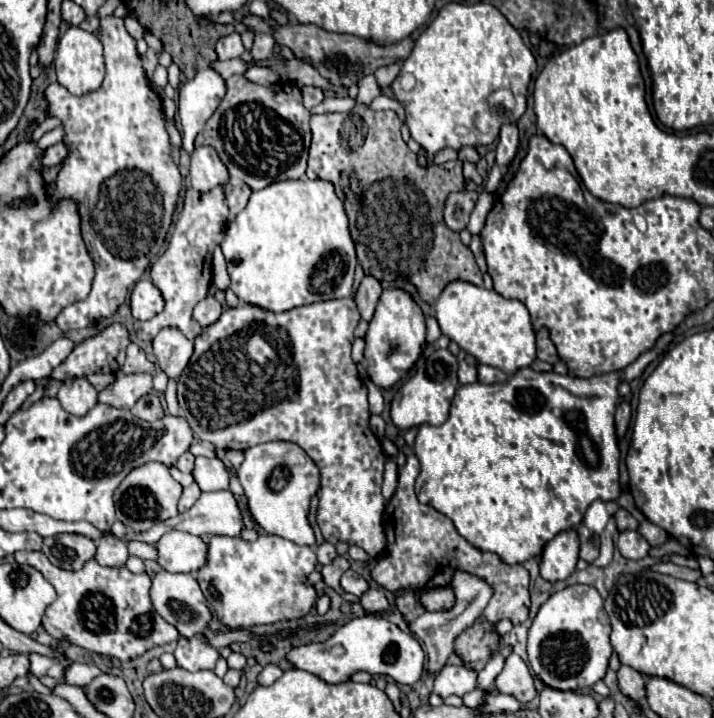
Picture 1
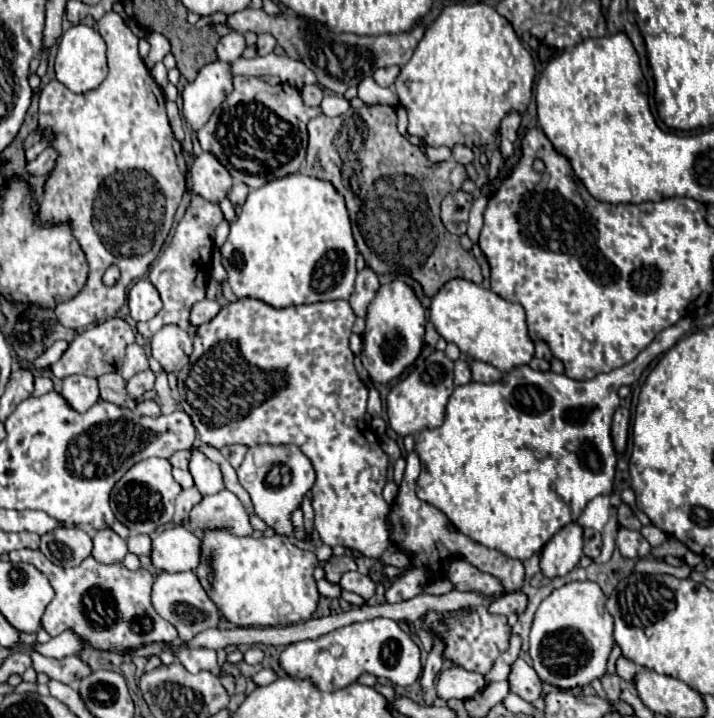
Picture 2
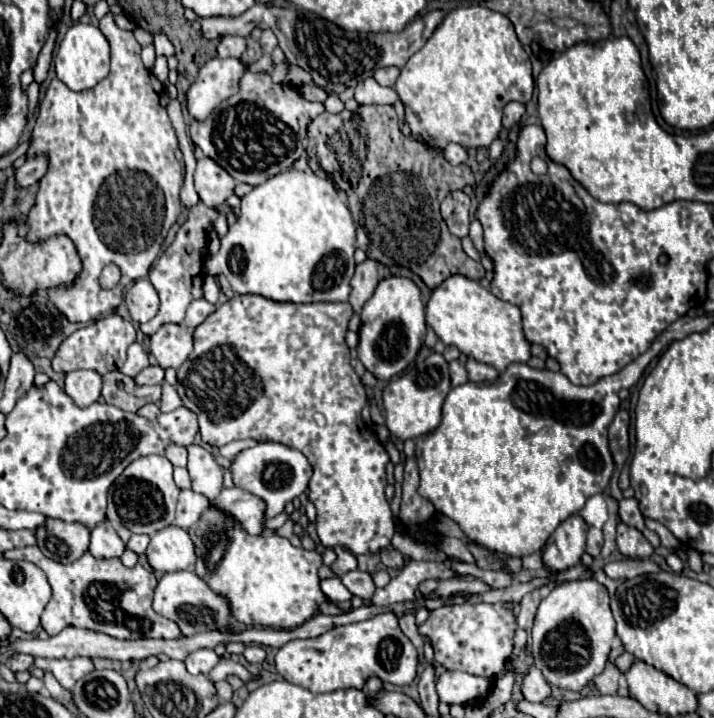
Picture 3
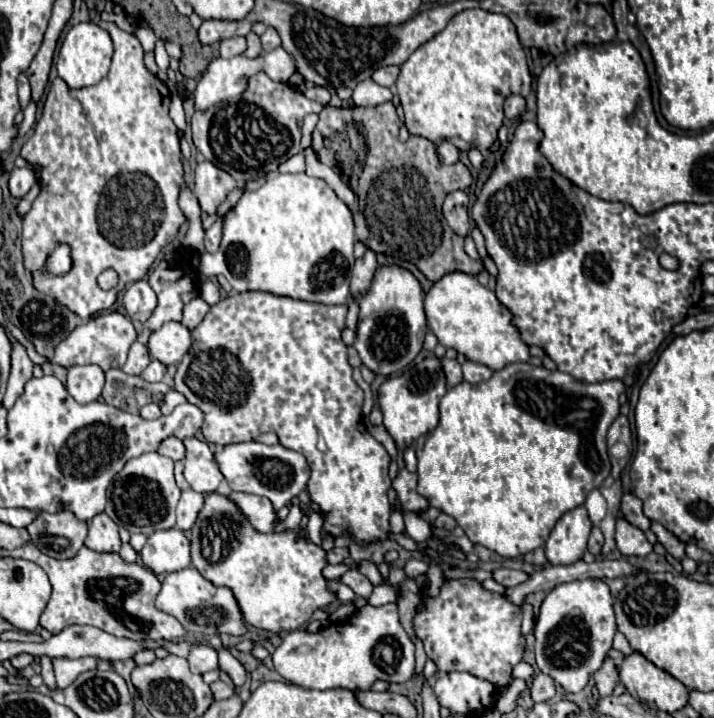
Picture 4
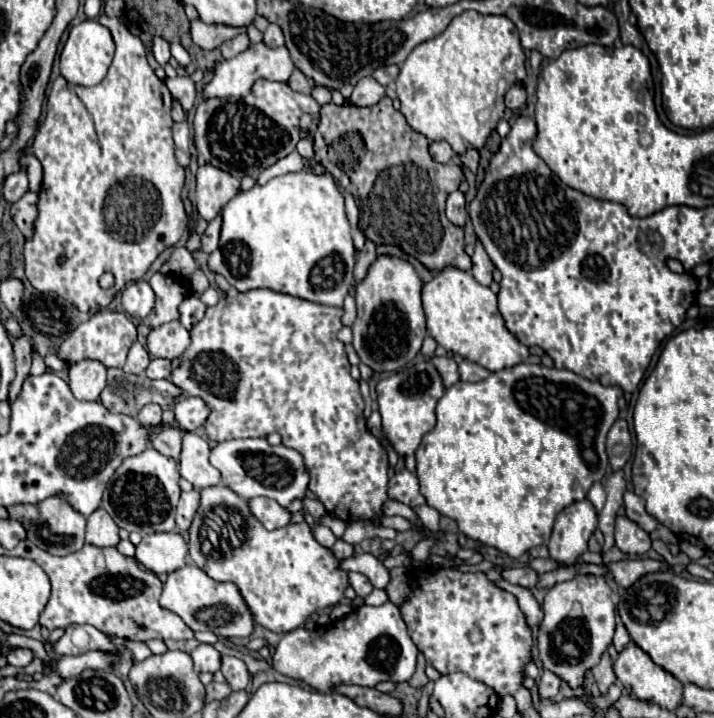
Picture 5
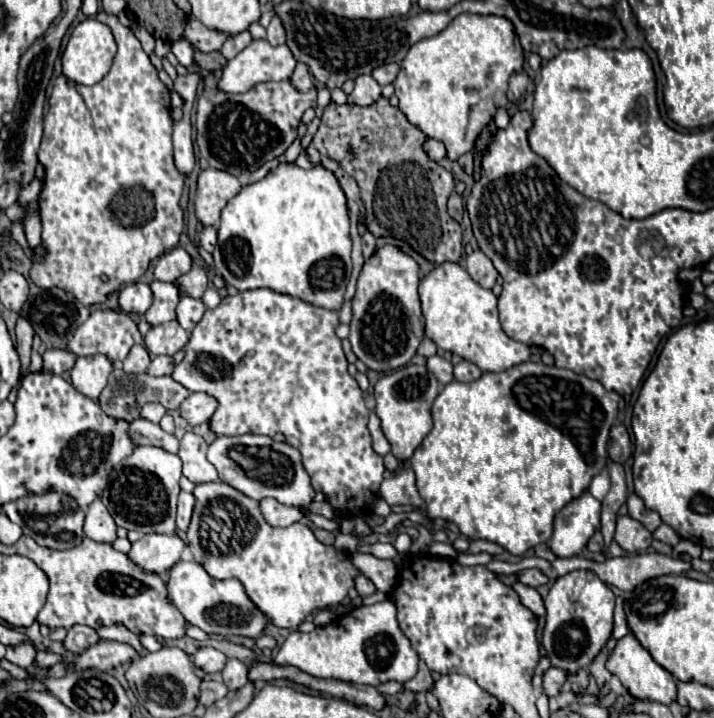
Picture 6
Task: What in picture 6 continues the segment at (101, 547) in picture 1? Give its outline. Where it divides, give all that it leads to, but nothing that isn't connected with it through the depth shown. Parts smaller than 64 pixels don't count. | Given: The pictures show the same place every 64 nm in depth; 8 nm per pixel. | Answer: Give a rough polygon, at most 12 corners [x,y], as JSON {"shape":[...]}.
{"shape":[[96,498],[86,508],[84,534],[112,544],[116,522]]}

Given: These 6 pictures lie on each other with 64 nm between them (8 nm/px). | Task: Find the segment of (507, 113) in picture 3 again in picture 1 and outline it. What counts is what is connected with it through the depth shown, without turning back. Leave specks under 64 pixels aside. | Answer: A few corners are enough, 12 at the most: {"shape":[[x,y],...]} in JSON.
{"shape":[[504,124],[496,162],[506,166],[518,148],[518,126]]}

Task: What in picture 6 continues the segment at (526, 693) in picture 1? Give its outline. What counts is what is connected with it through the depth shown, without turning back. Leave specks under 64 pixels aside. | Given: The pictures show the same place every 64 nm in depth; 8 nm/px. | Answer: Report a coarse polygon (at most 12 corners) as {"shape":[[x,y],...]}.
{"shape":[[562,668],[544,672],[544,694],[556,696],[566,682]]}

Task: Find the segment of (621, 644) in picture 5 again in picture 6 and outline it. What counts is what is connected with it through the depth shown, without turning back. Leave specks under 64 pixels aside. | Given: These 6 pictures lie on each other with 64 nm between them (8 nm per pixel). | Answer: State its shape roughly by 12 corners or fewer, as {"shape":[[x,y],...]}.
{"shape":[[615,599],[612,636],[616,641],[629,632],[624,599]]}

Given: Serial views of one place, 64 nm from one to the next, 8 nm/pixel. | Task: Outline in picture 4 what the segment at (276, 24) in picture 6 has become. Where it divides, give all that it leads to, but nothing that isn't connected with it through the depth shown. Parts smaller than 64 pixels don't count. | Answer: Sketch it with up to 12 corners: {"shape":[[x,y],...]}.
{"shape":[[274,28],[262,34],[262,48],[274,50],[280,46],[280,36]]}

